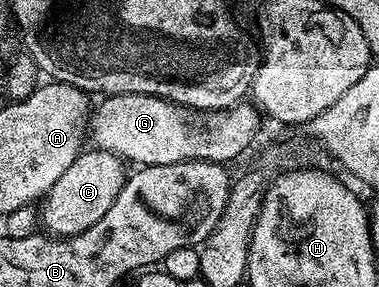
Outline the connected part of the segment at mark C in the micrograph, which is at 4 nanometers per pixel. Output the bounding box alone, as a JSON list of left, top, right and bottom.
[42,150,128,238]

